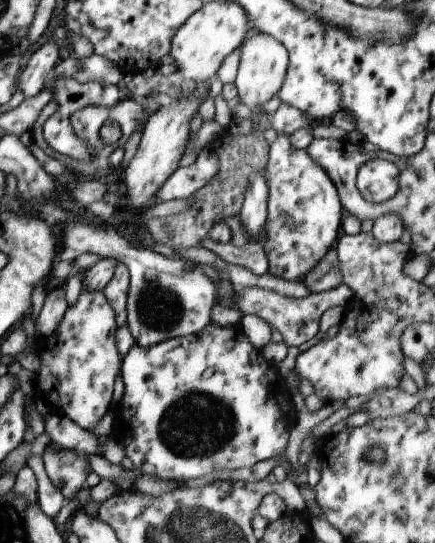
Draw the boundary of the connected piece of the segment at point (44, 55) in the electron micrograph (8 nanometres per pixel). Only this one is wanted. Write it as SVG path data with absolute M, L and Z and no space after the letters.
M55 40L45 42L41 48L33 53L25 70L20 72L17 88L24 95L23 102L29 98L35 98L44 88L51 70L57 64L59 48L60 45Z

